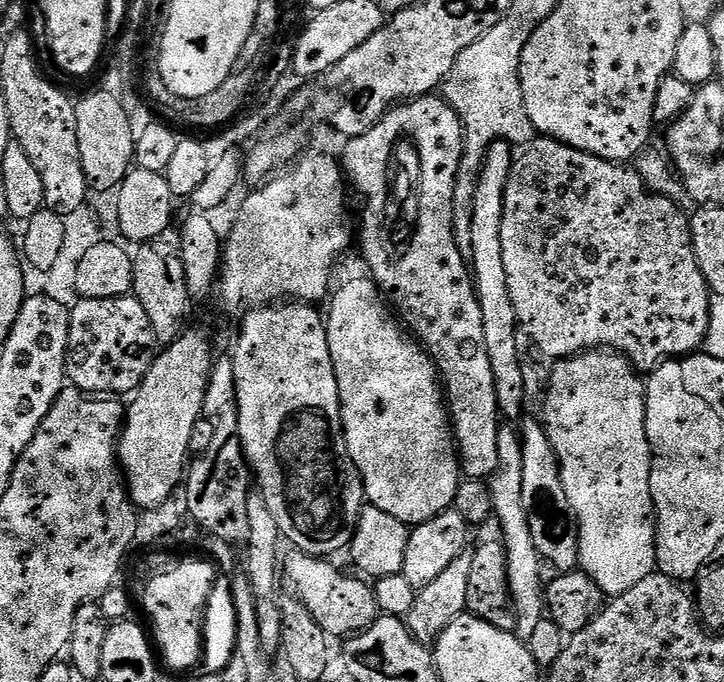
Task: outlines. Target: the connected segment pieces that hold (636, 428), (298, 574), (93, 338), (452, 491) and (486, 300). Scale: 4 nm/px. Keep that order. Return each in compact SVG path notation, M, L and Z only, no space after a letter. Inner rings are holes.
M593 350L581 352L578 356L570 356L559 361L560 364L552 372L552 381L548 384L548 401L544 404L542 423L548 429L548 437L556 451L560 463L562 486L566 486L566 498L570 502L572 512L576 516L576 526L580 529L580 562L579 567L600 587L605 597L621 596L626 590L638 586L642 578L657 571L656 566L656 507L652 501L650 490L650 474L652 473L652 447L646 434L646 391L645 381L627 356L621 356L615 350Z
M299 550L291 554L293 556L288 560L288 580L296 584L295 595L314 614L318 626L322 626L329 637L347 638L370 627L378 619L376 594L371 583L363 579L355 580L354 577L339 572L327 559L308 556Z
M129 294L109 300L77 299L75 303L76 305L72 304L70 308L69 344L65 358L67 379L85 394L135 393L158 355L154 326L150 326L150 318L146 318L142 302L138 302L135 296Z
M367 275L364 276L356 276L353 280L346 281L337 292L335 289L330 296L332 305L329 306L328 312L326 311L328 345L330 346L330 358L334 362L334 374L338 378L338 394L340 395L340 409L342 410L342 426L346 434L346 446L350 450L350 458L354 458L354 466L358 466L358 470L362 474L364 495L367 503L378 510L386 510L386 514L390 514L390 518L398 518L398 522L415 526L422 522L430 522L430 518L449 511L455 505L456 495L460 489L462 479L460 458L452 435L452 425L446 407L446 396L442 391L442 380L438 375L436 365L432 362L432 357L402 327L401 321L397 319L393 309L386 303L385 297L375 280Z
M499 140L490 146L480 171L478 190L472 203L472 215L467 224L469 223L468 240L472 243L470 271L474 277L476 297L482 310L482 334L486 334L486 355L490 358L490 370L494 373L494 390L501 417L516 422L525 415L524 395L528 392L528 380L524 377L523 366L520 365L521 337L518 335L516 311L510 302L510 286L506 286L506 265L502 262L502 210L506 182L510 178L510 170L514 163L512 152L513 145L507 140Z

